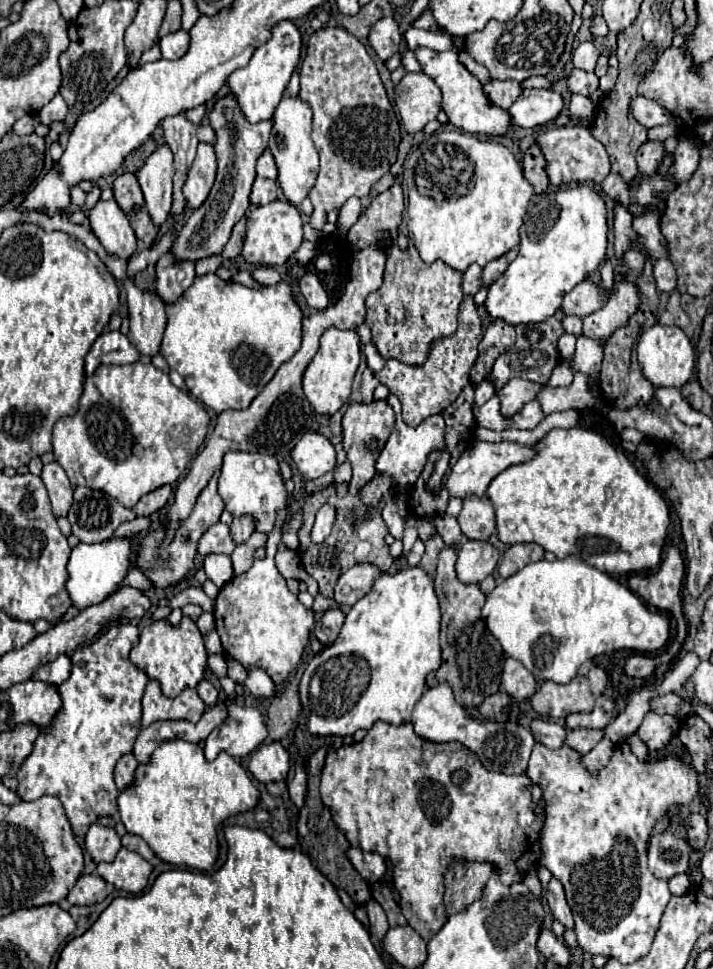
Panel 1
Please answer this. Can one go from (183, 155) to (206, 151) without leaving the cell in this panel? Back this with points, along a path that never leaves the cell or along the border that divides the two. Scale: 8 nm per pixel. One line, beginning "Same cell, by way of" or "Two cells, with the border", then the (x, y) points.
Two cells, with the border (187, 212), (185, 210), (186, 200), (182, 193), (182, 187), (184, 186), (188, 169), (190, 169), (196, 158), (199, 142)

